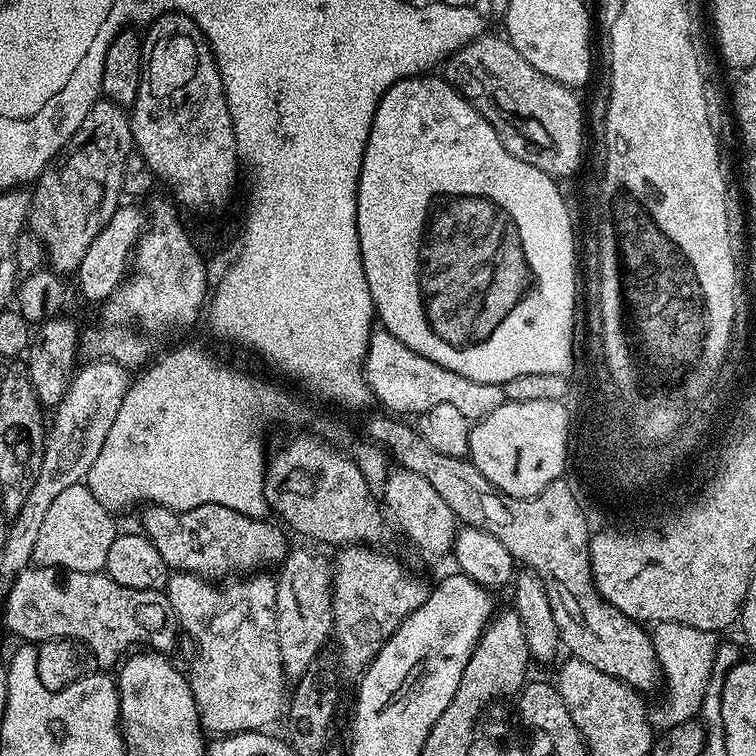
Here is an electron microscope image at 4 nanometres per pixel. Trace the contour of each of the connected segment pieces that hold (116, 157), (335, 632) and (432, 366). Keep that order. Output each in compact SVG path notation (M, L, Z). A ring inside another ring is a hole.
M101 98L86 114L86 122L72 135L68 147L36 177L28 202L27 227L44 245L51 271L75 273L90 250L90 242L121 207L122 170L126 170L126 158L133 151L129 113L112 100Z
M349 544L341 547L334 558L331 635L334 644L340 647L338 659L345 673L363 673L400 623L426 602L430 591L430 584L422 577L415 576L402 561L380 550L366 544Z
M383 328L373 331L364 360L364 379L369 393L385 407L385 411L396 416L417 416L433 406L455 406L470 422L481 420L504 404L503 385L474 382L430 359L400 342Z

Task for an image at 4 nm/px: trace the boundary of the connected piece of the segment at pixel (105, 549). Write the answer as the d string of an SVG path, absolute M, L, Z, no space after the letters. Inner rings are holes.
M87 483L66 486L50 502L46 518L38 530L38 540L34 546L32 559L41 568L51 568L70 572L98 572L105 567L107 554L113 545L118 528L113 513L104 507L104 501L94 498Z

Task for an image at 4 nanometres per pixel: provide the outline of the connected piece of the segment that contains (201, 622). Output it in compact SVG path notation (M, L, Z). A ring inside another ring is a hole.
M173 571L168 578L166 591L170 606L174 606L176 621L180 623L180 632L196 643L196 657L192 660L192 672L187 673L187 678L200 711L201 725L209 733L231 734L267 729L267 724L285 715L290 704L290 680L284 673L278 644L275 604L277 581L272 576L256 575L260 574L228 578L225 584L220 585L192 572Z

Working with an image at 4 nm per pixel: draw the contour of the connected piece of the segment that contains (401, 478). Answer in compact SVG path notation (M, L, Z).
M397 467L389 471L383 481L383 488L382 504L387 515L396 519L397 526L408 535L408 540L414 547L421 548L432 556L440 556L443 552L451 553L452 544L456 541L458 521L454 510L446 506L444 499L434 491L430 482L426 482L426 478L414 474L414 470Z

